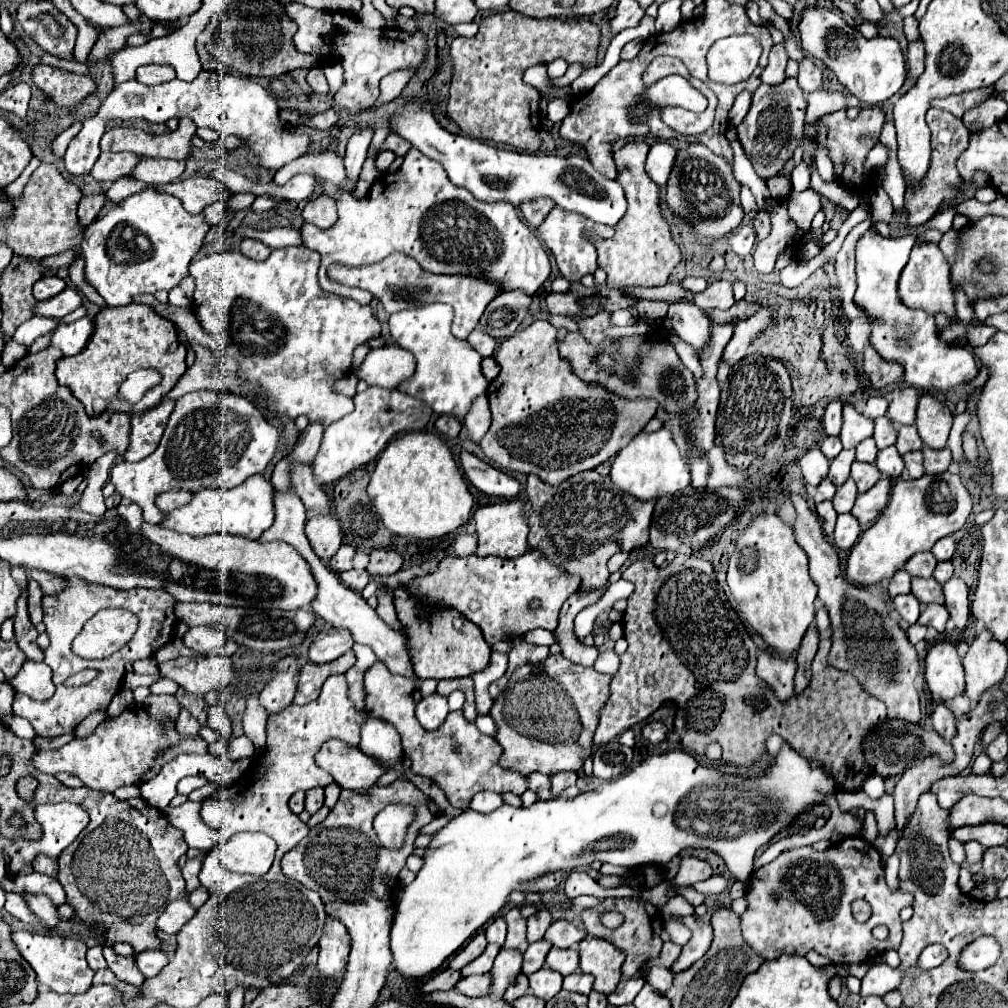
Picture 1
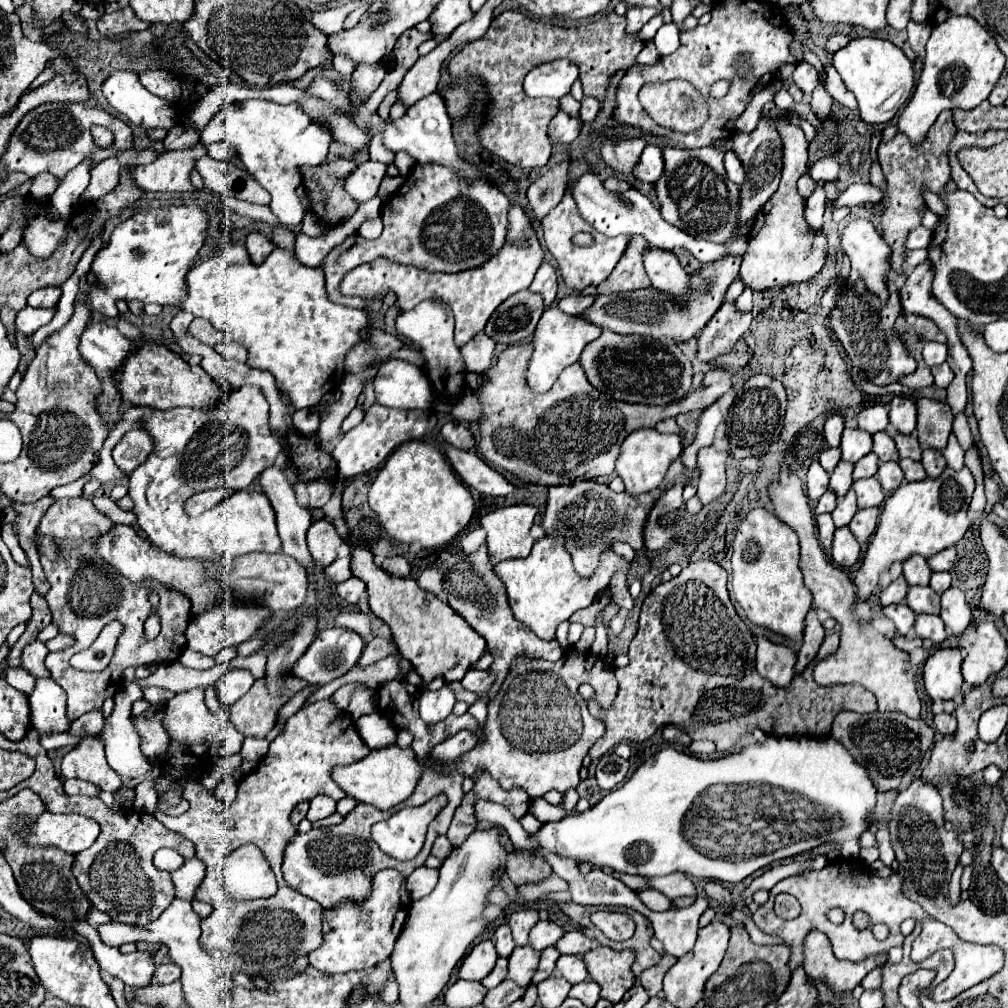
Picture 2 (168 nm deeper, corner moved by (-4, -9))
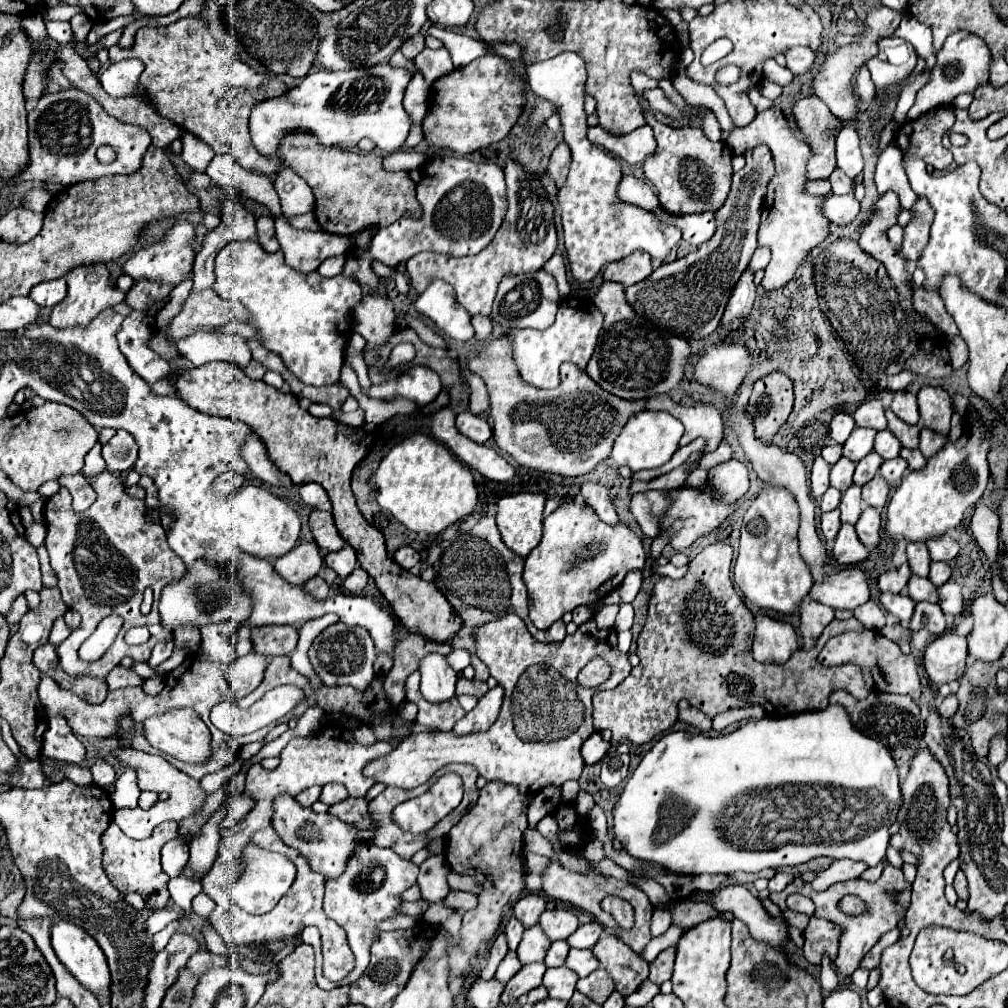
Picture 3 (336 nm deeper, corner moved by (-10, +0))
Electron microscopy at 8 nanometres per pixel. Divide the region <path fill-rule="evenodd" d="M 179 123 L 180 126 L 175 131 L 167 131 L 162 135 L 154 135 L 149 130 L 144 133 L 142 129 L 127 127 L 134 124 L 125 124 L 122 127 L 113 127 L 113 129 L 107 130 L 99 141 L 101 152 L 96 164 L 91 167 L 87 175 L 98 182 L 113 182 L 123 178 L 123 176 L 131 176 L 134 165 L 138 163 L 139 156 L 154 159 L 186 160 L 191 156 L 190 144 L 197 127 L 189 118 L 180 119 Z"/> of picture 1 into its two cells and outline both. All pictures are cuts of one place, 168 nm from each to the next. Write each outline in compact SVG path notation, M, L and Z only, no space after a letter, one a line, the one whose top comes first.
M183 118L179 120L180 126L175 131L167 131L162 135L154 135L149 130L146 130L147 133L144 133L142 129L134 129L134 127L127 127L128 125L134 124L125 124L122 127L113 127L104 132L101 141L99 141L99 146L101 152L129 152L135 153L139 156L146 156L154 159L172 159L172 160L186 160L191 156L190 144L195 136L195 129L197 127L194 125L192 120L189 118Z
M100 152L96 164L91 167L87 175L98 182L113 182L123 176L131 176L138 160L139 155L135 153Z

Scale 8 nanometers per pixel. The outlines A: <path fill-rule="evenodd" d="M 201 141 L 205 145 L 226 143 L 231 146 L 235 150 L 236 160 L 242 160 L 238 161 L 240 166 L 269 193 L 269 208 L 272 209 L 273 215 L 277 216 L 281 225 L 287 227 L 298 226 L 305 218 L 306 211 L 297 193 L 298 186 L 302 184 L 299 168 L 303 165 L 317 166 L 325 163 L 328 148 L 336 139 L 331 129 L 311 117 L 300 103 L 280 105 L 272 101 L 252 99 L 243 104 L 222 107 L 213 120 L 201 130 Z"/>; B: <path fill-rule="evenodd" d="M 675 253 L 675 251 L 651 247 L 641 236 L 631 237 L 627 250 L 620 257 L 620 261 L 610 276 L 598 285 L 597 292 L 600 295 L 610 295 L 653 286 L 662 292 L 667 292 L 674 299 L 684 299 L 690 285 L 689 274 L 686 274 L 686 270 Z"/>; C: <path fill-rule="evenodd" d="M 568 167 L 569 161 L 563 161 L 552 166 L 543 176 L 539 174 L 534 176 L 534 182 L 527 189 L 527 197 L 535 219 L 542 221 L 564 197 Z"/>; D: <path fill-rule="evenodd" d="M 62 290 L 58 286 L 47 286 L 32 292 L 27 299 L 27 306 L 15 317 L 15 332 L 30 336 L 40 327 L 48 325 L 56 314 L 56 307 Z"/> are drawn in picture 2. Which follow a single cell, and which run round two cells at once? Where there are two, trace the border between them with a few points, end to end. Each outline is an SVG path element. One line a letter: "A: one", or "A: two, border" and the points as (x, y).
A: one
B: two, border (649, 246), (642, 251), (642, 263), (651, 285)
C: one
D: two, border (27, 305), (33, 307), (53, 307), (55, 309)

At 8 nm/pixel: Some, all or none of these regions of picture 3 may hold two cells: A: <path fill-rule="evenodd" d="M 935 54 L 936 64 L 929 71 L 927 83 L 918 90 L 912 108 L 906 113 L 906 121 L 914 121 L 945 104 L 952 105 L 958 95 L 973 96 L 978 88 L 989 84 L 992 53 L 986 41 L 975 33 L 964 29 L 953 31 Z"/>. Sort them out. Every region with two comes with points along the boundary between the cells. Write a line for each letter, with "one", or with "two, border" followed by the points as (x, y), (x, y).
A: one

